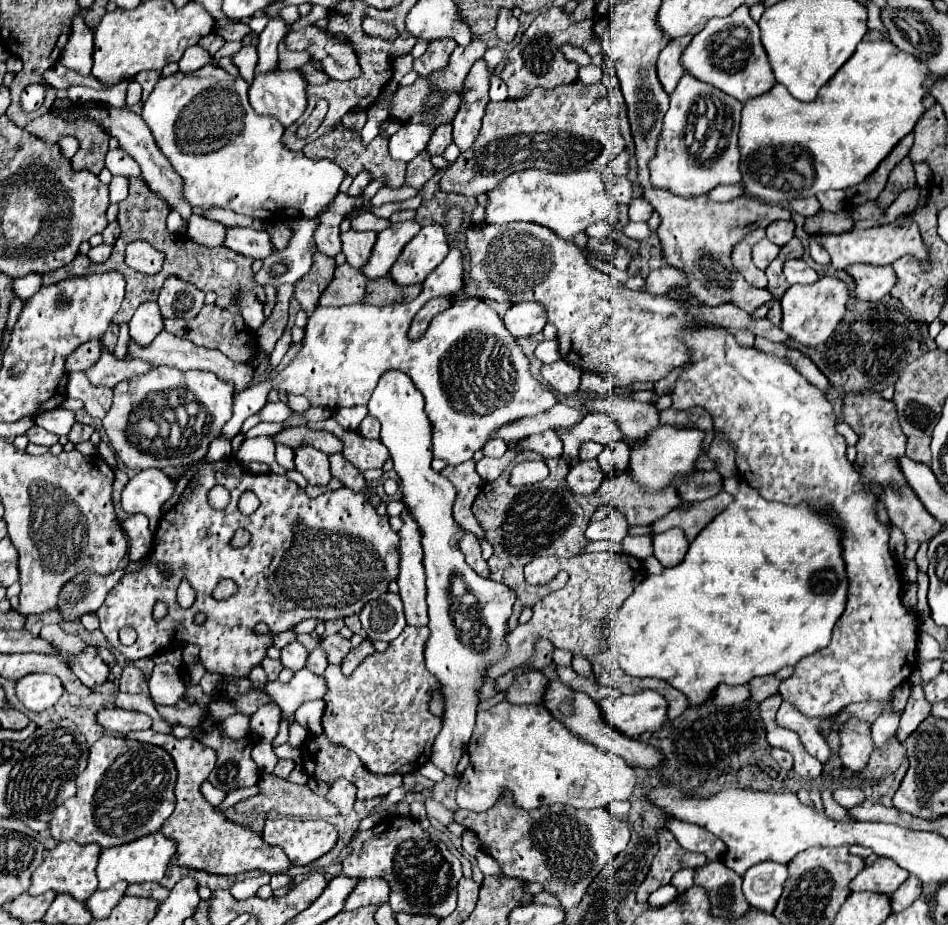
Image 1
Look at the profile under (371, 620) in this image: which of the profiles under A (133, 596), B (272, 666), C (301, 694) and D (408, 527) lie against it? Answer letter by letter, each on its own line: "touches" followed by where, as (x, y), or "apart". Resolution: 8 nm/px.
A: touches (372, 599)
B: apart
C: apart
D: touches (403, 607)

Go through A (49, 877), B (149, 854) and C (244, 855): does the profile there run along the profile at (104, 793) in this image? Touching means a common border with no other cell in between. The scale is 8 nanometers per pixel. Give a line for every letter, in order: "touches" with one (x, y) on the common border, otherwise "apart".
A: touches (83, 844)
B: touches (131, 840)
C: touches (175, 767)

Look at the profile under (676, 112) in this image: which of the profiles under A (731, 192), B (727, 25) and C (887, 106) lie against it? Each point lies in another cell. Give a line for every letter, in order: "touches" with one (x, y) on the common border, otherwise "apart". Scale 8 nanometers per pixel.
A: touches (723, 184)
B: touches (715, 87)
C: touches (739, 164)

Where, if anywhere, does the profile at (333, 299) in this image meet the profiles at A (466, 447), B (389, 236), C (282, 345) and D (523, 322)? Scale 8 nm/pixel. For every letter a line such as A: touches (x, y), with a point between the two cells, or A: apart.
A: touches (341, 306)
B: touches (365, 274)
C: apart
D: apart

